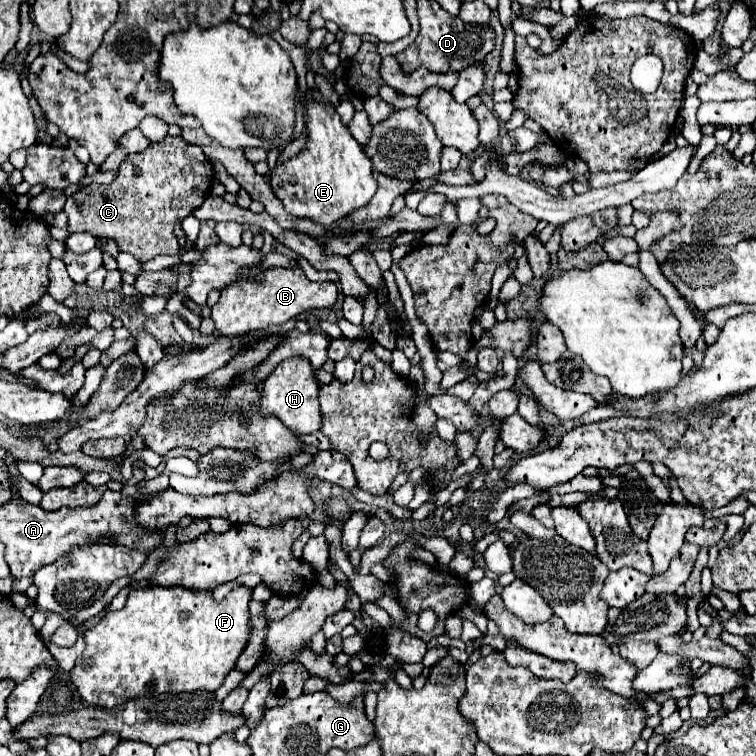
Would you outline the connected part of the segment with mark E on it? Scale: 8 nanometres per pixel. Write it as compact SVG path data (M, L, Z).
M312 88L304 94L304 106L306 146L290 160L276 164L274 170L268 172L268 180L288 212L320 224L332 224L334 220L344 218L350 210L368 204L378 184L372 178L372 162L364 156L362 146L352 140L336 108L332 104L316 102Z

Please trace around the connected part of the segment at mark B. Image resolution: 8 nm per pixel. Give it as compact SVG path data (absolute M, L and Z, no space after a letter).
M268 268L262 276L266 280L264 284L254 280L238 280L238 284L220 290L220 300L212 306L212 320L222 336L274 330L314 308L330 308L338 296L334 282L312 282L300 268Z

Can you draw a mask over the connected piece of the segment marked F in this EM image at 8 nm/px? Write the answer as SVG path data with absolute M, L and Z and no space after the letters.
M146 586L146 588L138 588L132 590L128 596L128 602L122 610L116 612L108 612L92 630L86 632L84 640L86 640L86 648L84 652L76 658L76 664L72 668L72 684L76 686L78 694L82 696L82 700L86 700L90 706L98 706L98 708L116 708L116 706L124 706L128 700L136 700L136 698L152 698L152 696L160 696L166 692L172 694L180 694L180 692L196 692L196 690L206 690L206 692L214 692L224 684L226 674L234 668L236 658L240 656L240 652L244 650L248 636L250 636L250 624L248 624L248 602L250 602L250 588L246 586L238 586L234 590L230 590L226 594L224 600L216 602L210 592L198 592L198 590L190 590L184 586Z

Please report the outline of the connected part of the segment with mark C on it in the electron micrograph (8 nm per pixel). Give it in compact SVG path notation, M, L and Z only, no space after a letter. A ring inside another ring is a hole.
M166 136L162 142L150 144L140 154L128 154L128 158L120 164L112 184L90 184L86 188L80 188L66 200L64 212L68 214L70 232L90 232L92 236L112 238L122 252L130 252L140 262L152 260L160 254L174 256L180 250L174 226L182 222L188 214L192 214L192 208L200 208L200 204L206 200L206 194L210 192L212 180L212 162L204 156L200 146L188 144L182 136Z

